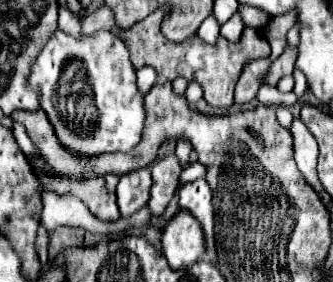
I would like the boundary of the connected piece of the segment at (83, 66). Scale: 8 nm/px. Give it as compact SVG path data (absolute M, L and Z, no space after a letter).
M57 31L37 55L27 83L33 91L39 93L41 109L47 113L47 119L53 125L59 143L69 153L85 159L103 153L129 151L139 143L141 127L145 123L143 95L135 85L135 69L129 61L129 49L111 31L99 31L95 37L85 35L81 39Z

